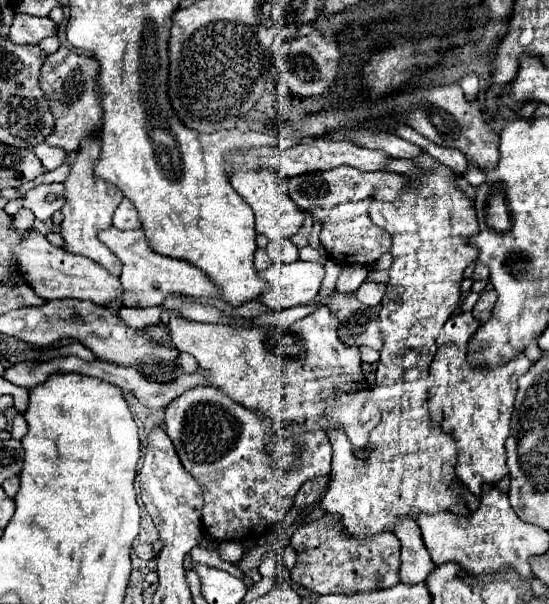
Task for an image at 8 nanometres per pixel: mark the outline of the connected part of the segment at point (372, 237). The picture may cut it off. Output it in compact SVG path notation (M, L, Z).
M359 200L349 204L339 204L331 208L317 208L311 214L319 216L321 220L321 244L331 254L331 258L339 264L363 264L371 266L375 264L381 254L391 250L391 238L389 234L375 226L369 218L369 204L371 200Z

